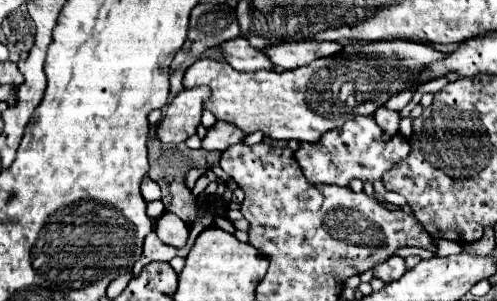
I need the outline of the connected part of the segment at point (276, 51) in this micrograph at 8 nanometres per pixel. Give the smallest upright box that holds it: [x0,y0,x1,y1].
[262,41,342,71]

